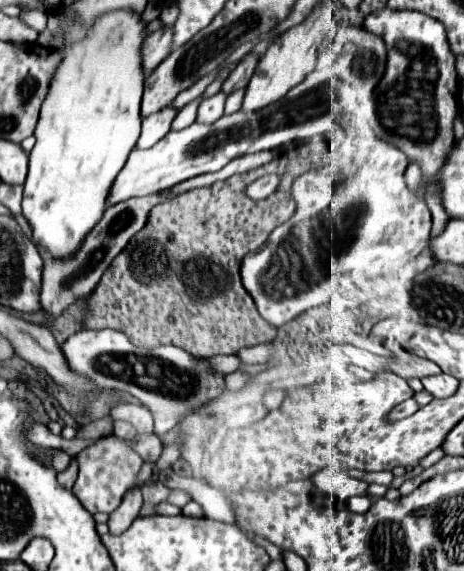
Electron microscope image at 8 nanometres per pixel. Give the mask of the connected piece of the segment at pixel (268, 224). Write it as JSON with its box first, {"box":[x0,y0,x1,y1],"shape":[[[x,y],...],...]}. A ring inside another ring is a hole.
{"box":[85,146,317,358],"shape":[[[301,146],[281,154],[271,164],[265,164],[249,174],[233,176],[225,182],[217,182],[207,188],[189,190],[155,206],[143,230],[139,230],[123,248],[123,252],[111,262],[101,282],[97,284],[93,296],[89,298],[89,316],[85,322],[87,328],[123,330],[139,346],[173,344],[187,350],[193,356],[203,358],[219,354],[237,354],[241,348],[273,342],[273,338],[277,338],[277,328],[269,326],[269,322],[265,322],[261,314],[257,314],[253,298],[241,284],[239,266],[245,254],[249,254],[251,250],[259,250],[265,244],[271,230],[287,222],[295,214],[295,202],[291,198],[293,178],[313,168],[317,168],[317,162],[313,160],[309,146]],[[265,174],[279,174],[283,178],[281,186],[265,200],[249,198],[245,194],[245,188]],[[169,316],[175,318],[175,324],[169,324]]]}

